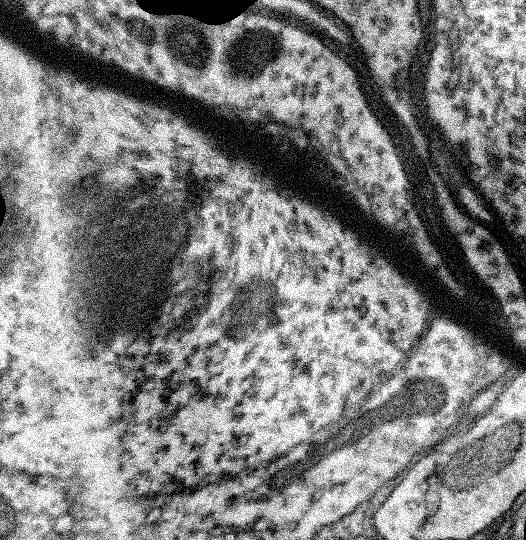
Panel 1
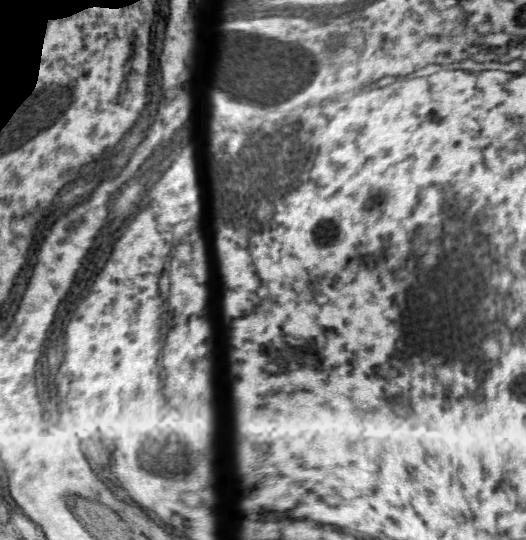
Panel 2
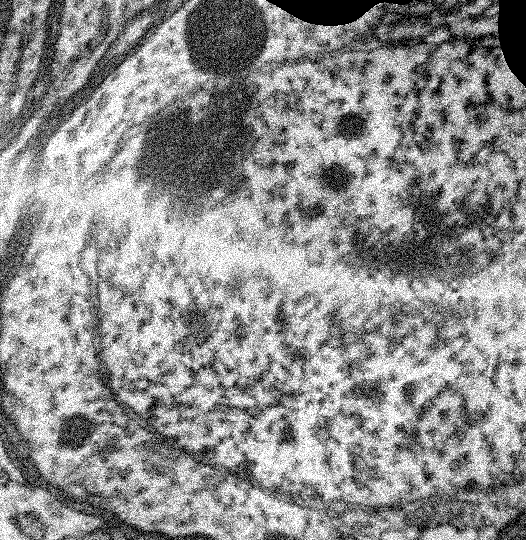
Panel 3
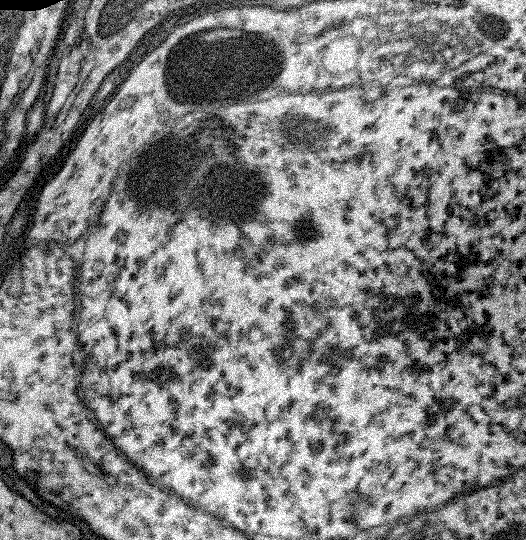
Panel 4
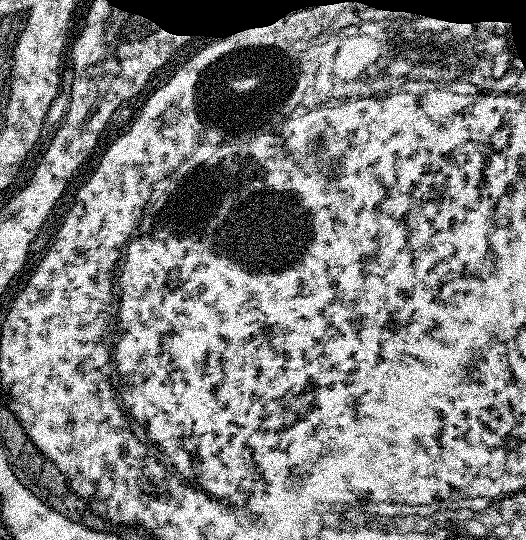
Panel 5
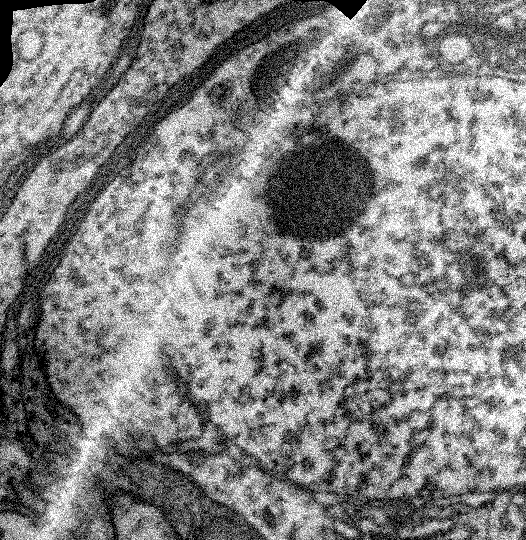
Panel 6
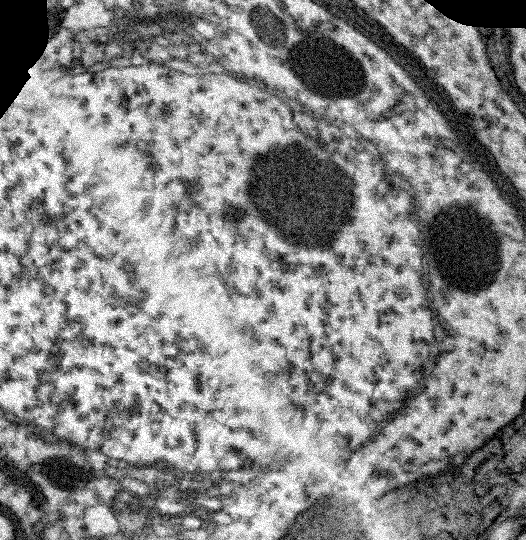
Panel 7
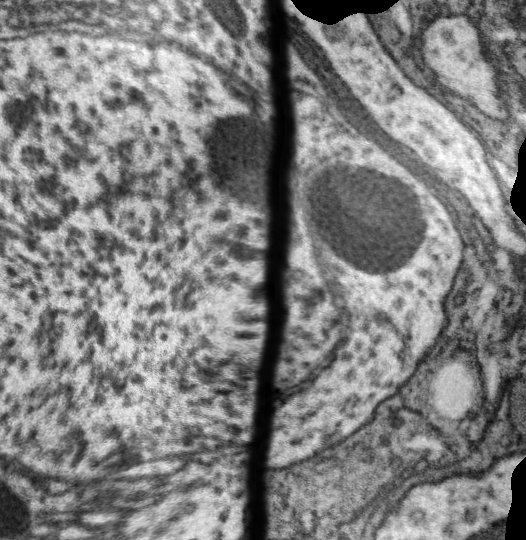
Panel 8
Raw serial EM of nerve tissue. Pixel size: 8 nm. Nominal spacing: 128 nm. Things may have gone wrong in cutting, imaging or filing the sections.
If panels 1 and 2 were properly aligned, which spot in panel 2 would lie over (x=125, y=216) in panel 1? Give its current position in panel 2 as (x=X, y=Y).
(x=433, y=266)

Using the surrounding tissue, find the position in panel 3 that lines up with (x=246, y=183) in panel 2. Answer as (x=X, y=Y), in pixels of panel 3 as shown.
(x=197, y=137)

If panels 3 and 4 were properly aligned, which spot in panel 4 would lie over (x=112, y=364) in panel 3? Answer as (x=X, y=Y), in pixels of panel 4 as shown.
(x=83, y=376)

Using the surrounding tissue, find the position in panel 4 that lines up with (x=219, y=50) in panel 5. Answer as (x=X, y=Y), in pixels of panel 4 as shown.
(x=188, y=34)

